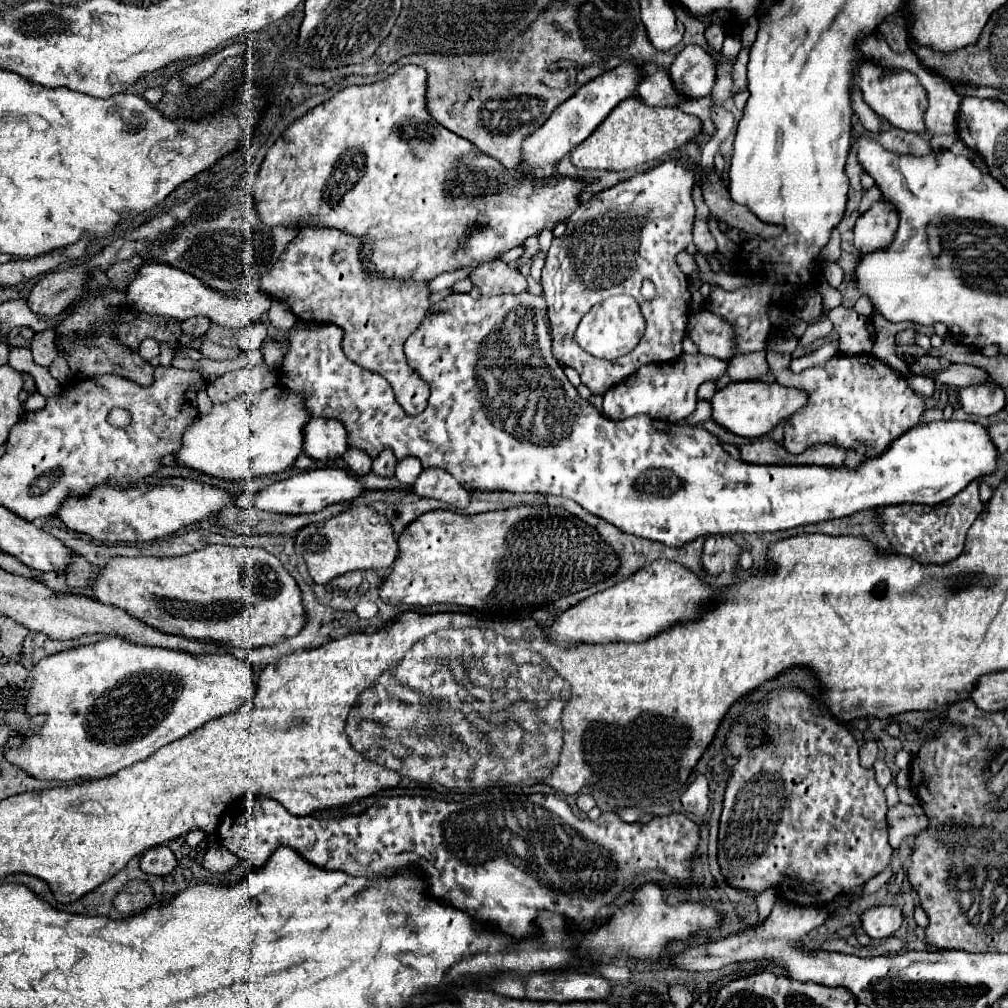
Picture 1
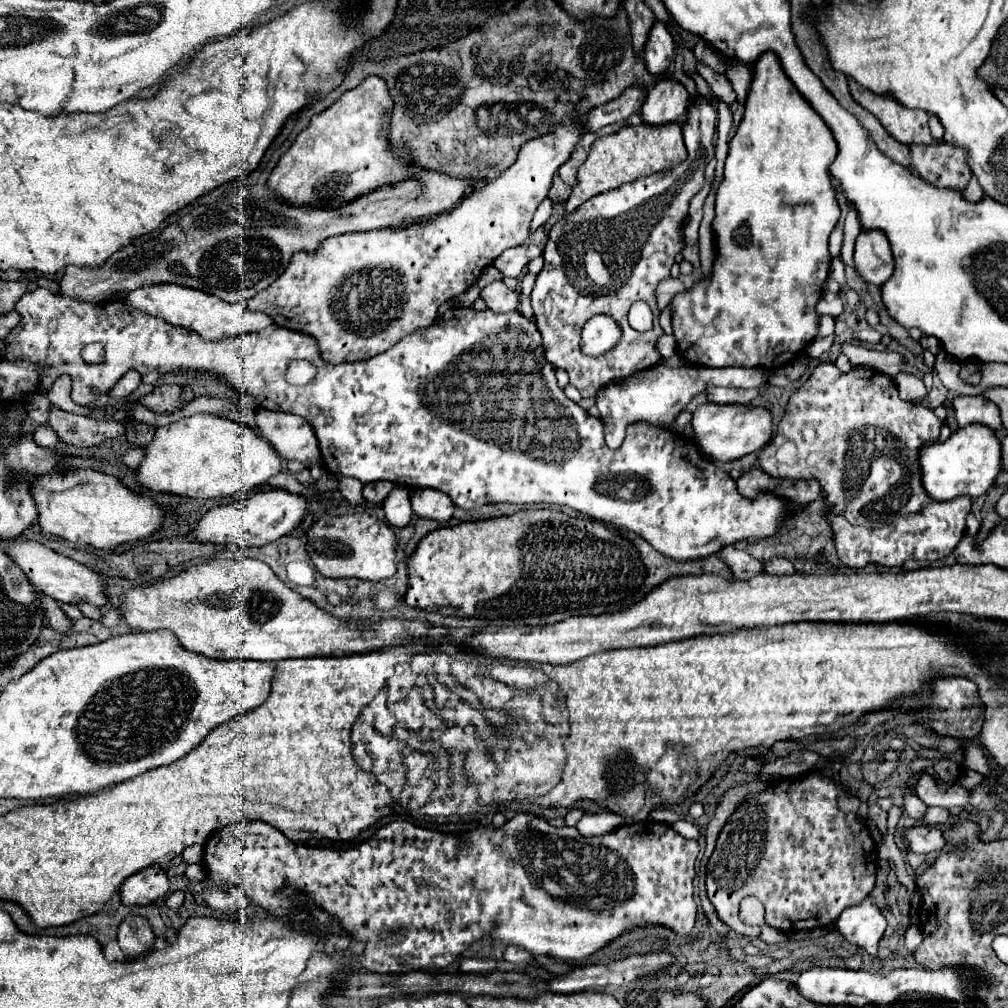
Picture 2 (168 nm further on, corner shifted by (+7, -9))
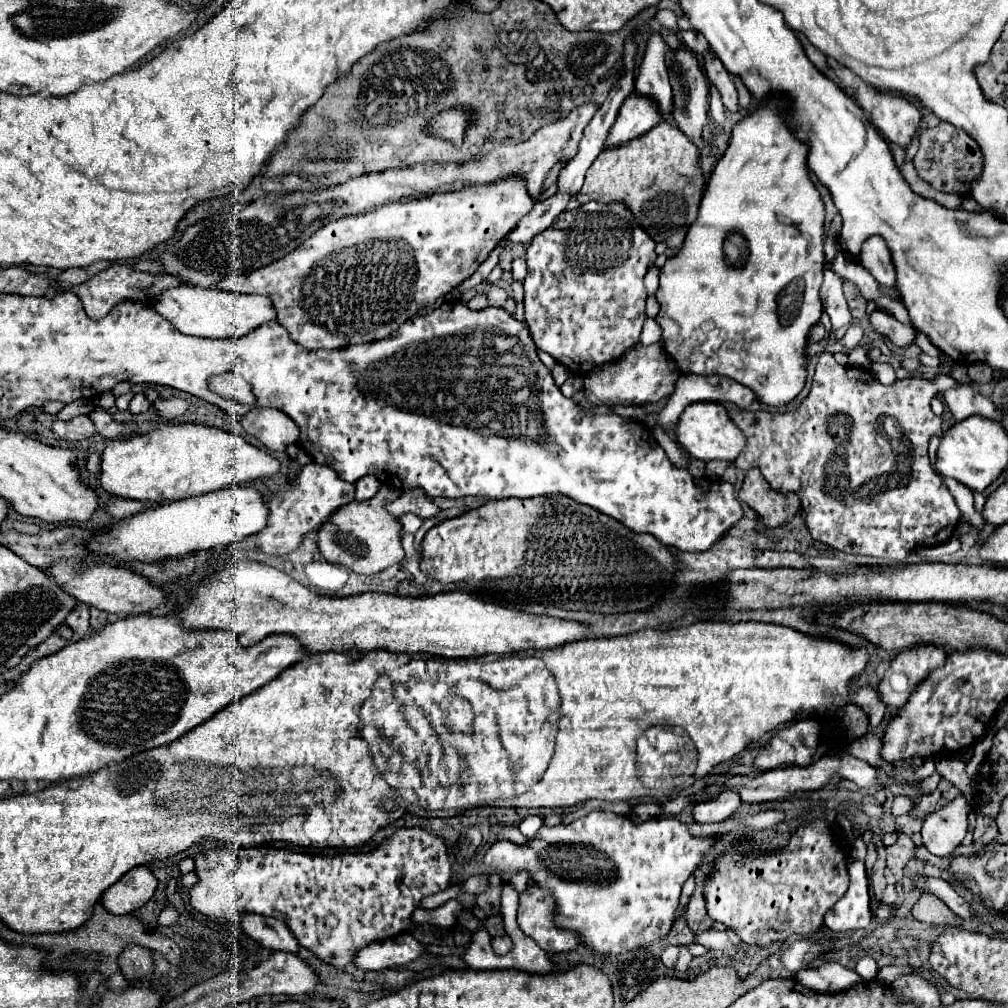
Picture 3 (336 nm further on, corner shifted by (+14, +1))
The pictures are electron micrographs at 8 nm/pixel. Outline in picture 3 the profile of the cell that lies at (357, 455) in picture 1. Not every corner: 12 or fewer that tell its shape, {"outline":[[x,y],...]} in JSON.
{"outline":[[404,490],[386,502],[394,518],[412,512],[420,518],[438,514],[438,506],[422,490]]}

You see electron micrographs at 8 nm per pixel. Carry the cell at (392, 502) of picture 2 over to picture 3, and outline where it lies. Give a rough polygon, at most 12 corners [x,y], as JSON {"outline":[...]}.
{"outline":[[402,514],[402,530],[414,534],[422,520],[414,514]]}

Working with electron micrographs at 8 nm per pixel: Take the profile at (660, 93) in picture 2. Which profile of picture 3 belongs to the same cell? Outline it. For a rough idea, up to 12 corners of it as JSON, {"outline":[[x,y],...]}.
{"outline":[[628,96],[610,130],[610,148],[654,128],[652,98]]}

